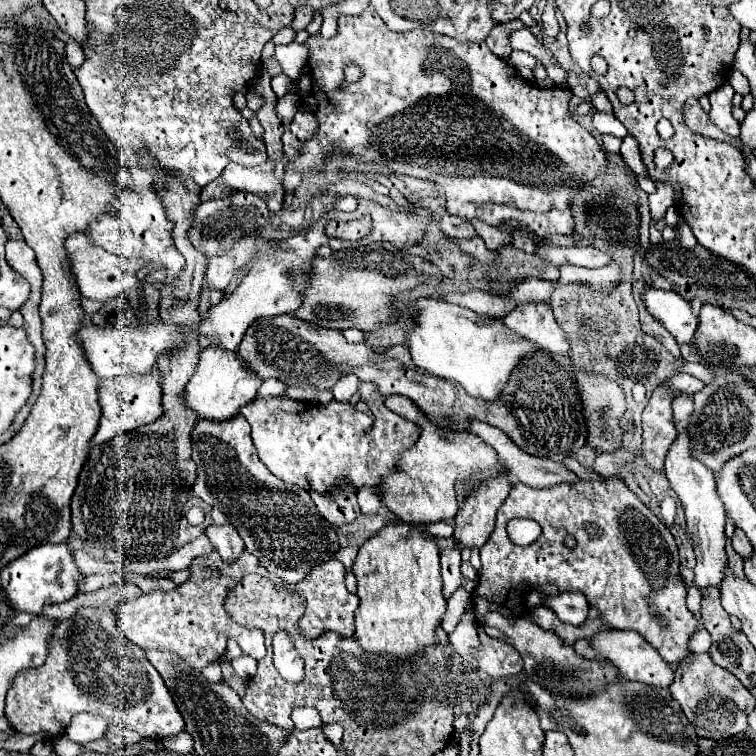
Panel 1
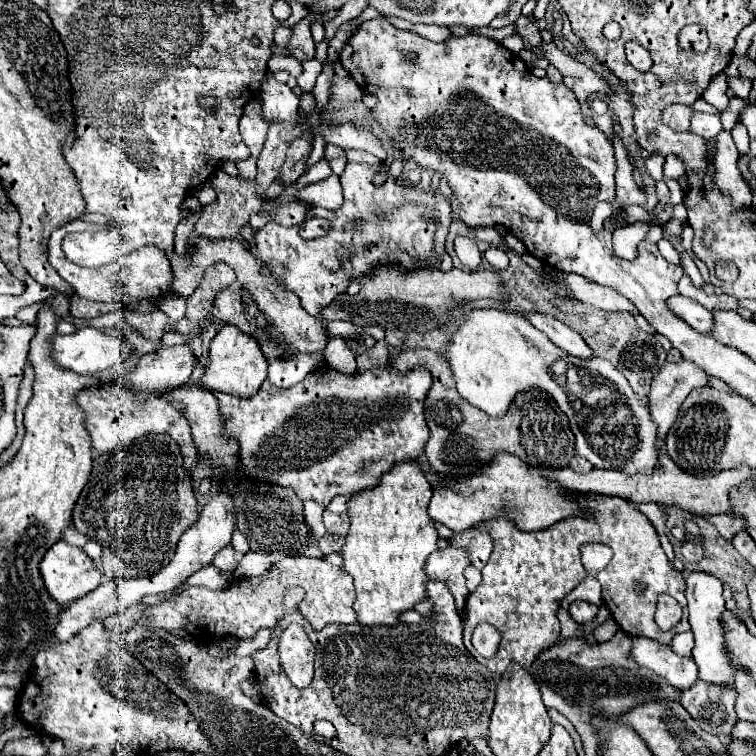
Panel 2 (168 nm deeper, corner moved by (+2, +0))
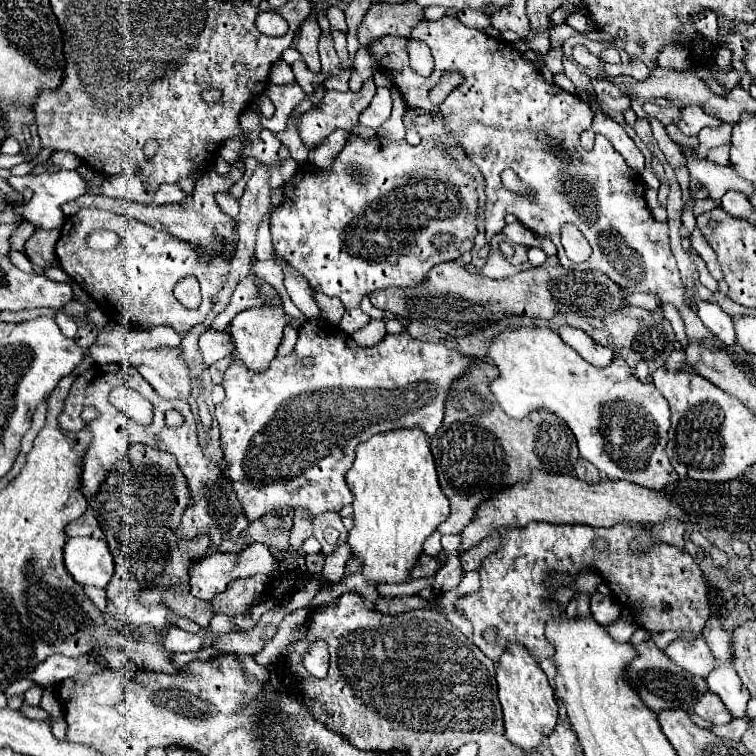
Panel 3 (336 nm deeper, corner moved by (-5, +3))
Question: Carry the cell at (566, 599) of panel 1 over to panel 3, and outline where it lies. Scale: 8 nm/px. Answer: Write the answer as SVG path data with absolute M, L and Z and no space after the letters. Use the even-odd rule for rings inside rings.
M594 593L592 595L592 601L590 601L590 611L592 611L594 619L600 625L610 625L610 623L614 623L620 617L622 605L612 595Z

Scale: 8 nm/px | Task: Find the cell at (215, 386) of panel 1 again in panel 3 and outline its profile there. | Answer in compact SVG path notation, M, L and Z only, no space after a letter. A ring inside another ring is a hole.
M260 305L260 307L250 307L240 311L228 327L234 339L234 359L240 359L250 371L256 371L256 373L266 371L270 361L276 357L276 347L282 341L282 331L286 325L288 325L286 313L282 307L272 309L272 305Z

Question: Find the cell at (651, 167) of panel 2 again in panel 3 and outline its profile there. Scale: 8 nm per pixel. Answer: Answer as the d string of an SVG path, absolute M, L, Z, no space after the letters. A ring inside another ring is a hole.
M684 107L680 111L680 119L678 119L678 127L684 135L698 135L700 129L704 127L718 127L720 121L714 117L708 117L702 109L694 107Z

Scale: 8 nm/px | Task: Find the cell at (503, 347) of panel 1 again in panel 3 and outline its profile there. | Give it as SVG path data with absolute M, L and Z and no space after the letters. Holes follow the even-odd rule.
M518 327L514 331L500 333L488 349L488 357L500 371L500 377L492 381L490 389L512 419L524 419L532 411L550 411L566 421L572 429L580 457L590 461L608 479L626 479L648 489L664 489L668 483L678 481L678 473L672 469L666 457L668 429L670 429L670 409L668 401L652 383L642 383L622 357L614 357L610 367L598 369L586 363L572 347L568 347L558 333L542 327Z

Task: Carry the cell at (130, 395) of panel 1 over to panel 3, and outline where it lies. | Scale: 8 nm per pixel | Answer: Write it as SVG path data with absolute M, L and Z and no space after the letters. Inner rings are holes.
M206 329L200 335L200 353L204 365L212 365L232 353L232 337L228 337L228 331Z

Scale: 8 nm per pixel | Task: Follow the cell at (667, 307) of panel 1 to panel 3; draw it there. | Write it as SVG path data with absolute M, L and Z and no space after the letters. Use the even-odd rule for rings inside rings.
M698 301L696 315L700 317L700 321L704 321L704 325L708 325L708 329L712 329L712 333L716 333L718 341L728 345L728 349L736 349L738 347L736 341L734 341L736 335L734 335L732 317L728 313L724 313L718 303Z

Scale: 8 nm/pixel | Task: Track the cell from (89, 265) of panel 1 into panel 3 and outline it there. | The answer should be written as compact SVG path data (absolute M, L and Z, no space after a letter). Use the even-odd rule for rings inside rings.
M80 209L76 215L66 217L60 231L60 241L56 245L56 257L60 267L94 301L100 301L104 307L110 309L104 311L104 315L112 323L120 323L126 329L150 329L166 325L172 327L180 337L184 337L194 325L202 323L212 311L218 291L228 279L230 261L234 253L236 245L224 245L224 253L220 253L220 259L212 257L210 261L202 261L202 249L198 245L180 241L178 237L172 237L164 231L156 231L146 223L102 209ZM106 225L120 237L120 243L106 253L96 253L94 249L88 249L88 233L104 229ZM188 275L194 275L200 283L202 303L198 309L186 309L182 303L178 303L172 291L176 281Z

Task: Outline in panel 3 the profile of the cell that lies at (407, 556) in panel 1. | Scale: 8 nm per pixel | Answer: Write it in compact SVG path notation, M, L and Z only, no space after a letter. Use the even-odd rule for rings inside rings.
M396 429L390 433L378 433L368 441L356 447L356 459L350 471L346 473L346 481L354 491L354 529L348 535L348 543L352 553L362 557L364 561L364 579L378 583L402 583L410 579L410 569L416 565L418 555L422 553L422 545L426 537L430 537L442 521L446 521L450 507L444 497L434 457L430 453L428 437L422 429Z

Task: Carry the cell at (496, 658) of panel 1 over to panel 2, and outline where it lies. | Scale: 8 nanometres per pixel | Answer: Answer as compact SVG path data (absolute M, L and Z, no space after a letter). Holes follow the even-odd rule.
M601 494L575 496L583 514L563 518L557 524L533 534L521 532L507 514L483 522L483 530L493 540L493 552L481 570L481 584L467 598L463 642L467 650L495 676L501 676L511 662L517 662L527 670L537 654L557 640L555 614L559 602L587 576L587 570L581 564L581 546L585 544L605 544L613 548L613 560L597 574L597 580L603 588L603 602L623 632L629 636L653 638L659 644L671 644L675 634L689 630L685 580L681 572L669 566L667 556L659 544L659 534L649 518L623 498ZM637 582L647 586L641 598L633 592ZM661 592L669 592L669 596L673 596L683 606L681 624L667 632L659 630L659 626L653 622L653 600ZM481 622L489 622L501 632L501 644L493 658L479 656L471 643L473 630Z

